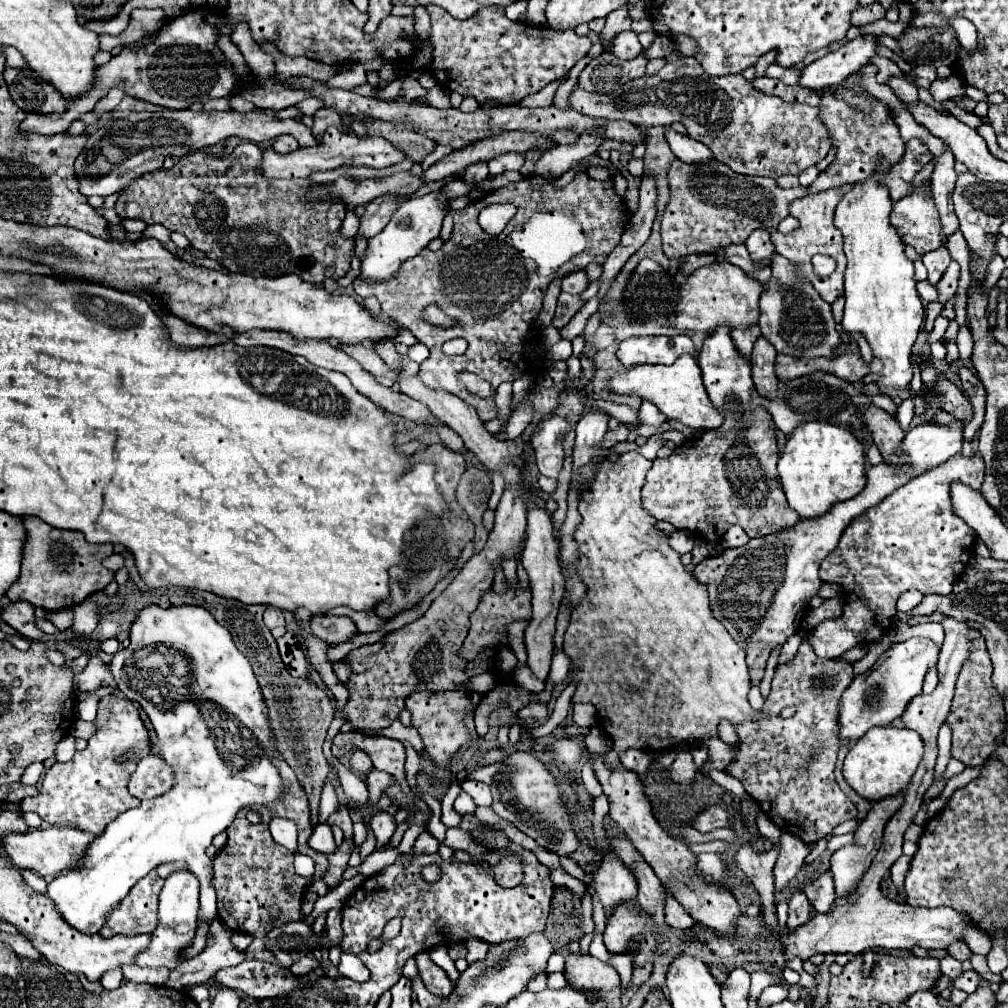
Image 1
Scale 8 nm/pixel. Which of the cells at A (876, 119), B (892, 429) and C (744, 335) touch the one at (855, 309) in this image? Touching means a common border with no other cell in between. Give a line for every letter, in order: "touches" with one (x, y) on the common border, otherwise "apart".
A: touches (870, 176)
B: apart
C: apart

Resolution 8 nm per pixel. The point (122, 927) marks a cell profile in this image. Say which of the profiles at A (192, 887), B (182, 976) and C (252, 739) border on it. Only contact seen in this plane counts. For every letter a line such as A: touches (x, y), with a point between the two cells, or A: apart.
A: touches (157, 906)
B: apart
C: touches (124, 897)

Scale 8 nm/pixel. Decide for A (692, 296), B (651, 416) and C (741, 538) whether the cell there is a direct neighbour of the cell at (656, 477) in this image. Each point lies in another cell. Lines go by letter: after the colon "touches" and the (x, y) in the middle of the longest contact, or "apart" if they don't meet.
A: touches (720, 326)
B: apart
C: touches (737, 526)

